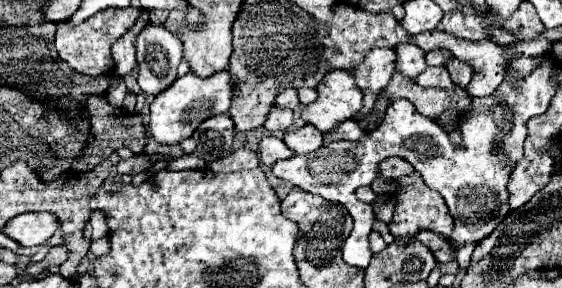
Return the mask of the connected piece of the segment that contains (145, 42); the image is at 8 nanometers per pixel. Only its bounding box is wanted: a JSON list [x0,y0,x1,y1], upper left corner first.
[136,22,182,96]

